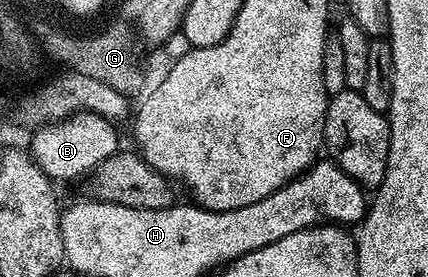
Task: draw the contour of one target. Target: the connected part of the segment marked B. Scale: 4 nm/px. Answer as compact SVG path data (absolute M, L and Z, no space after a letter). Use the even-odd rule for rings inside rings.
M88 115L76 129L68 123L55 123L35 130L32 141L31 156L40 170L53 182L72 181L91 169L99 170L104 162L117 152L116 133L113 124L102 117Z

